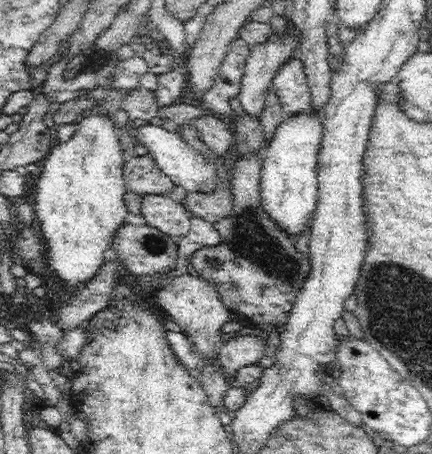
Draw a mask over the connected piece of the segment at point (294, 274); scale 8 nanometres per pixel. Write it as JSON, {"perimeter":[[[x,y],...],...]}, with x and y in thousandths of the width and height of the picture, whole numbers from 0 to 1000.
{"perimeter":[[[625,196],[602,253],[613,319],[600,328],[600,337],[553,346],[535,374],[537,463],[525,478],[495,491],[512,531],[458,548],[440,566],[440,579],[463,608],[500,632],[512,663],[537,687],[576,698],[586,718],[600,711],[662,716],[688,645],[701,637],[701,623],[720,601],[713,559],[692,555],[683,546],[681,522],[627,485],[609,460],[600,423],[609,333],[634,302],[644,275],[664,260],[644,211]]]}

